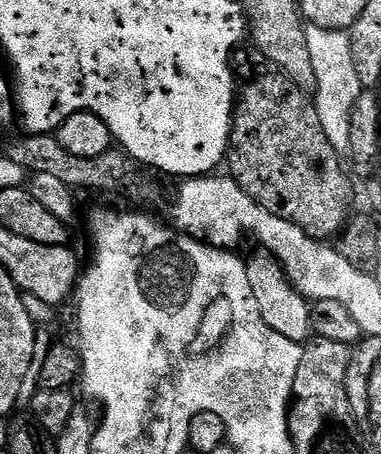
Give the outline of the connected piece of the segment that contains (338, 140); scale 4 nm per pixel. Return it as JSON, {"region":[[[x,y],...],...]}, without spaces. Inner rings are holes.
{"region":[[[313,24],[306,26],[306,39],[308,53],[312,56],[312,69],[316,72],[316,84],[312,91],[316,116],[320,116],[320,125],[324,127],[324,136],[328,136],[328,144],[339,152],[349,151],[352,110],[364,89],[360,84],[360,75],[356,73],[356,63],[352,60],[352,40],[346,30],[329,30]]]}

